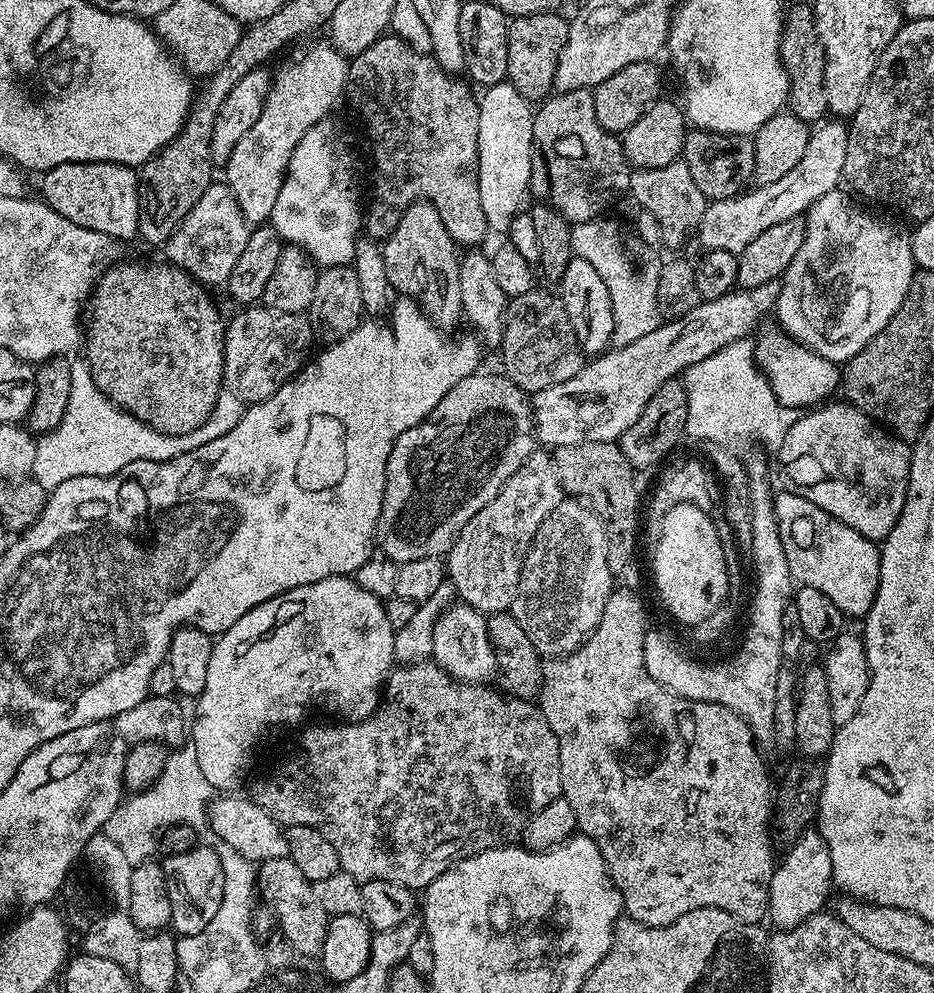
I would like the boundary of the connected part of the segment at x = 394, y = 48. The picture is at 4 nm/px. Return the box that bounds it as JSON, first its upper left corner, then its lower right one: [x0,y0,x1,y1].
[346,34,489,250]

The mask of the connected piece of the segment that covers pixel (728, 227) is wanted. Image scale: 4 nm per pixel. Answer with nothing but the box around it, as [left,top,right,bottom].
[698,118,848,254]

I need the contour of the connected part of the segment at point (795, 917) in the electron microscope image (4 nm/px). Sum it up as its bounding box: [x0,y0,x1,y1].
[768,830,833,930]

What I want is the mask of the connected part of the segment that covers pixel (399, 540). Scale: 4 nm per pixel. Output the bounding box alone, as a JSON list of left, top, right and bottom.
[375,371,537,565]

